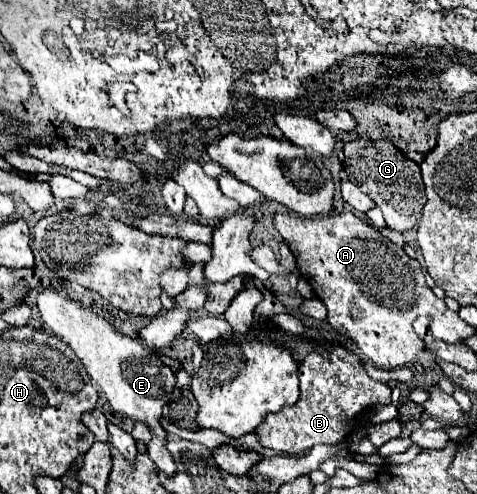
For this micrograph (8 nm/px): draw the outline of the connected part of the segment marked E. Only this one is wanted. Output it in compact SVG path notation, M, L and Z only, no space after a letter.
M44 290L38 296L38 310L44 324L62 336L84 364L88 376L100 386L112 410L126 414L128 418L142 422L150 428L152 440L148 444L148 456L156 462L158 470L166 476L174 476L176 462L166 448L166 430L162 426L162 408L170 402L176 388L176 374L160 360L160 356L148 352L140 340L130 338L118 330L108 330L108 322L90 310L84 310L78 302L62 298L58 292Z

